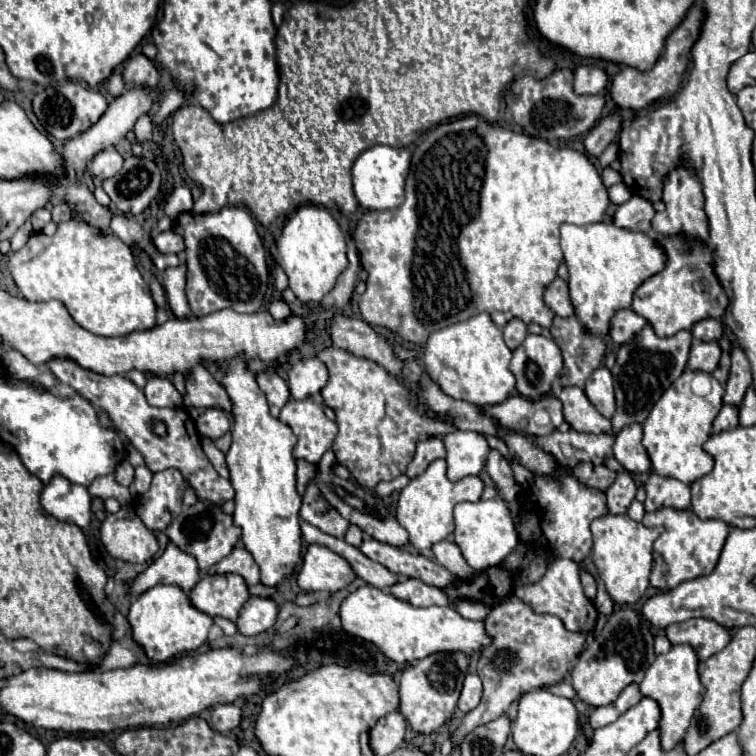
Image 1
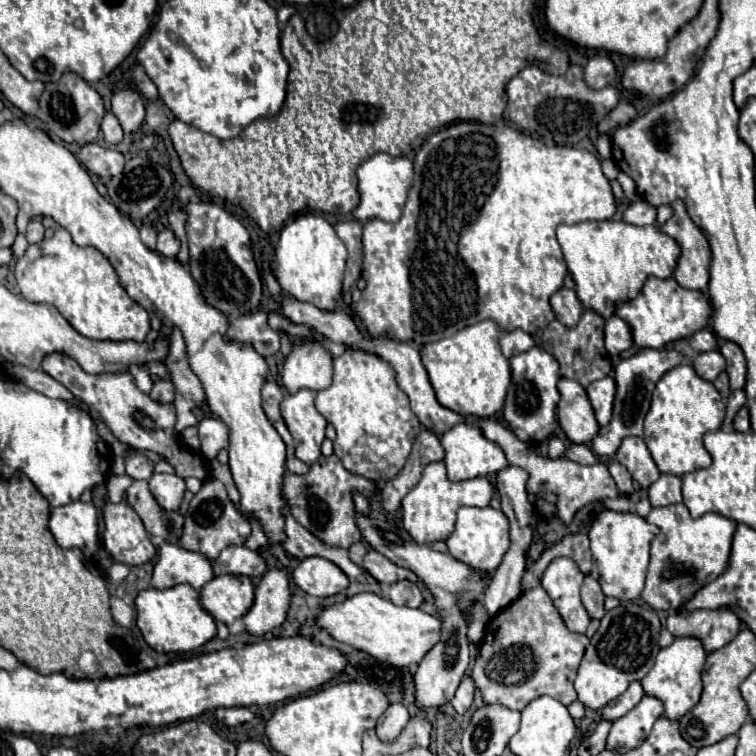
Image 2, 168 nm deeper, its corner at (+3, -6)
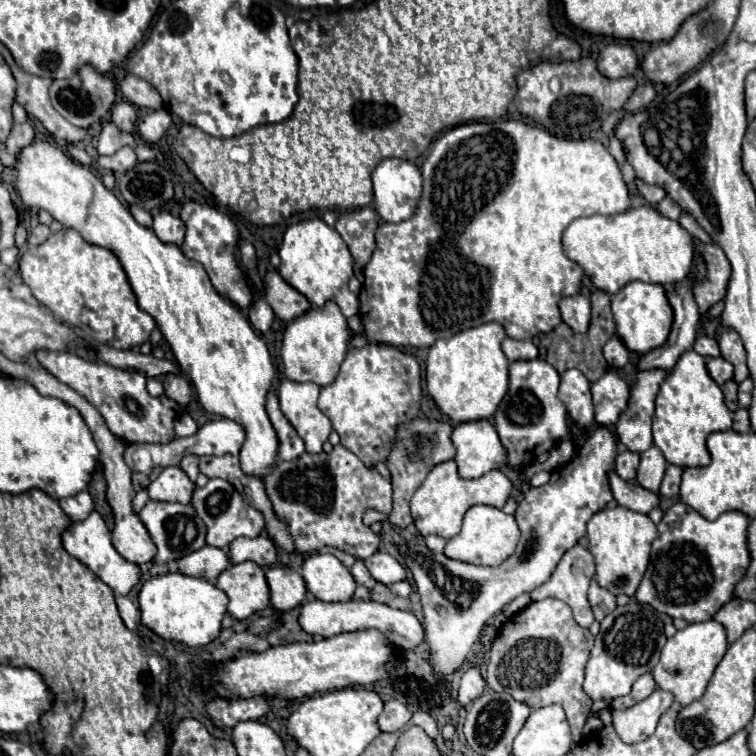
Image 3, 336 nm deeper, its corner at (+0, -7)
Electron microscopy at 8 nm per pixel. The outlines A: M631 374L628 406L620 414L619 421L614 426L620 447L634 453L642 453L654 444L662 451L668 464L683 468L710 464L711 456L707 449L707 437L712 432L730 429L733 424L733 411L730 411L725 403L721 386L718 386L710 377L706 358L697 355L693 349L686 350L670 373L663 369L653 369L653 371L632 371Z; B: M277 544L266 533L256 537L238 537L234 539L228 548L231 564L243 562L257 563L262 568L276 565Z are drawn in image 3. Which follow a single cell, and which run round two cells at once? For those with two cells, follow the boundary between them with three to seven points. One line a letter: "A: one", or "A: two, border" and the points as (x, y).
A: two, border (667, 373), (658, 387), (654, 401), (654, 411), (650, 425), (653, 443)
B: one

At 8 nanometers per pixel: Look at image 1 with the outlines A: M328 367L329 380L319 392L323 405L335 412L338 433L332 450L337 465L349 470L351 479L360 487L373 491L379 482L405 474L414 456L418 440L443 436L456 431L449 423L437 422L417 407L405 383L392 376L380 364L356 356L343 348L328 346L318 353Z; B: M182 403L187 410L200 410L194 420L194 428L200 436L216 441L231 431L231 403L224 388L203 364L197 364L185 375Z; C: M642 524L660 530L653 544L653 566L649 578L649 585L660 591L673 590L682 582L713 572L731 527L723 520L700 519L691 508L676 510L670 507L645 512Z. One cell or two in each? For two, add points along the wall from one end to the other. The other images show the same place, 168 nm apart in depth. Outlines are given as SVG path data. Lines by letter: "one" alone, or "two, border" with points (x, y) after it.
A: one
B: two, border (200, 410), (207, 407), (219, 407), (229, 414)
C: one

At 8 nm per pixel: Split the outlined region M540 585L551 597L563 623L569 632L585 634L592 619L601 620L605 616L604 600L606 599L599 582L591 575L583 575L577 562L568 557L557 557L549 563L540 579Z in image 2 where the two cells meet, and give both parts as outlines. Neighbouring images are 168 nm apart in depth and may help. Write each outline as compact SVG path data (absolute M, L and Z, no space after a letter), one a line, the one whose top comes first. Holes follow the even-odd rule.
M557 557L549 563L540 579L540 585L551 597L569 632L585 634L591 617L581 603L580 588L584 575L577 562L568 557Z
M584 575L584 582L580 588L580 598L591 619L601 620L605 616L604 600L606 596L603 594L599 582L591 575Z

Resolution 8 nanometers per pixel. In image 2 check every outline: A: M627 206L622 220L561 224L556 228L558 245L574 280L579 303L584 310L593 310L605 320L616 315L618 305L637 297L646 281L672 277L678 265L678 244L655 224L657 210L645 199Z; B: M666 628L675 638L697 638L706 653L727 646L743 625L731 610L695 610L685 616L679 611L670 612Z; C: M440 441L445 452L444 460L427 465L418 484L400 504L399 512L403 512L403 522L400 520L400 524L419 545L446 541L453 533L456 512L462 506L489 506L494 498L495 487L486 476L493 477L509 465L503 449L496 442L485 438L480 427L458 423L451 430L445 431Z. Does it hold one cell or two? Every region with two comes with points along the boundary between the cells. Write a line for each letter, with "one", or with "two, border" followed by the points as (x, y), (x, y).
A: two, border (622, 221), (633, 225), (654, 224)
B: one
C: two, border (442, 461), (447, 477), (453, 481), (478, 476), (485, 477)

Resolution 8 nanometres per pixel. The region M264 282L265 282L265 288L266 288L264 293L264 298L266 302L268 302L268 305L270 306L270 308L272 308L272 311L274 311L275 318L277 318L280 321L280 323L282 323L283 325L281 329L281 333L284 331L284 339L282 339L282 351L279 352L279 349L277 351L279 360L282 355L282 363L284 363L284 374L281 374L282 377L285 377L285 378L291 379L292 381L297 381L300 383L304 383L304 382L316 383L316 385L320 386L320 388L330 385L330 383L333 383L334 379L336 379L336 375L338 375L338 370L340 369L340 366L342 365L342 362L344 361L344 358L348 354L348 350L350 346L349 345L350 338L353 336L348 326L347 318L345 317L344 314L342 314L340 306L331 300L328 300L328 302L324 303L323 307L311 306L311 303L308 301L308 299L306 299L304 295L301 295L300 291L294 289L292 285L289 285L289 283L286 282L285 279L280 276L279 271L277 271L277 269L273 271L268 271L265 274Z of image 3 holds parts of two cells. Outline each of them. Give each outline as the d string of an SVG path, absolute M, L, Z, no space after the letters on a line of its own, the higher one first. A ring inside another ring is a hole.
M277 269L265 274L264 298L282 325L299 317L311 307L311 303L300 291L289 285Z
M331 300L324 303L323 307L311 306L308 311L283 325L281 333L283 331L282 351L277 351L279 360L282 355L284 363L282 377L300 383L316 383L320 388L333 383L348 354L350 338L353 336L340 306Z

